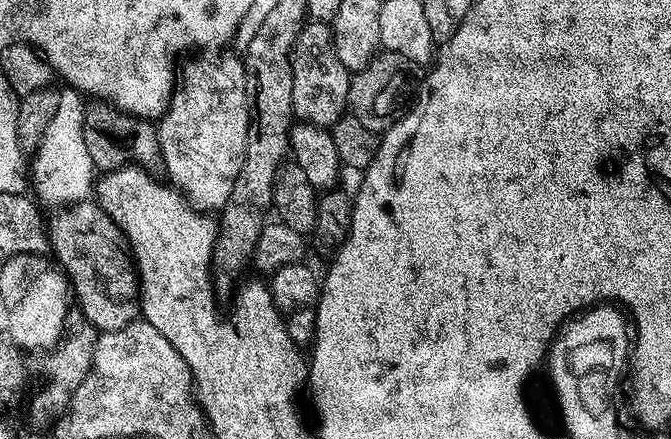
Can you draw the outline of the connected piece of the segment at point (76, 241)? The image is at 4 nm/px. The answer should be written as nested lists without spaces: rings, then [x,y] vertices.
[[[81,202],[78,204],[73,204],[71,206],[65,207],[63,210],[57,211],[56,217],[53,218],[52,222],[50,220],[50,248],[54,253],[54,259],[62,269],[65,276],[68,278],[68,283],[70,285],[71,291],[74,293],[74,300],[80,303],[80,308],[84,311],[84,316],[89,325],[93,329],[99,330],[100,332],[113,332],[114,330],[122,330],[127,324],[131,324],[133,320],[137,319],[138,316],[138,272],[134,267],[134,261],[130,255],[130,249],[124,239],[123,232],[112,219],[110,214],[106,214],[106,210],[102,210],[99,204],[95,202]]]

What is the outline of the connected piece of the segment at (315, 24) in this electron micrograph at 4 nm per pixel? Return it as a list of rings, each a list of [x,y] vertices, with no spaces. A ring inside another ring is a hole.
[[[312,20],[305,23],[296,34],[292,54],[293,68],[293,114],[297,121],[331,129],[349,111],[348,91],[350,73],[338,62],[336,49],[332,46],[332,29],[325,21]]]

